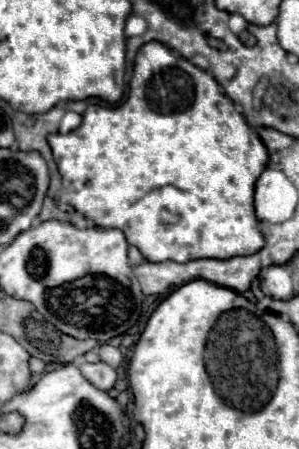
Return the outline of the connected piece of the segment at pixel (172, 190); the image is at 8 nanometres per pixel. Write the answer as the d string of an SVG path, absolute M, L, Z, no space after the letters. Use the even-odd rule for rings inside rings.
M147 42L145 46L139 48L137 58L135 58L135 66L133 66L133 76L131 76L131 82L129 82L129 98L125 102L121 102L119 106L89 104L87 110L83 112L83 122L77 130L73 130L69 134L51 134L47 138L47 142L53 150L53 158L59 166L61 178L63 178L61 202L65 200L77 212L81 212L85 218L91 218L95 222L95 226L101 226L101 228L131 228L131 230L123 232L127 242L137 246L149 262L165 262L165 260L189 262L189 260L197 260L197 258L249 256L253 252L259 252L265 244L265 238L259 230L259 220L257 220L255 208L253 208L253 188L255 188L255 182L261 174L261 164L263 164L263 170L265 170L265 164L269 160L269 154L267 154L267 148L265 148L263 140L257 136L255 130L251 130L247 126L243 114L239 114L235 110L231 98L219 90L219 84L215 82L215 78L211 74L193 66L181 54L177 54L173 50L167 50L161 42ZM161 70L167 70L167 98L145 98L147 80L155 72L161 72Z

